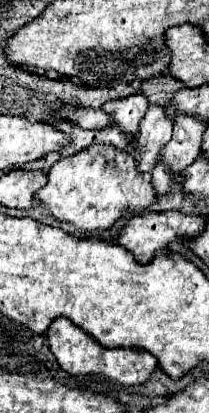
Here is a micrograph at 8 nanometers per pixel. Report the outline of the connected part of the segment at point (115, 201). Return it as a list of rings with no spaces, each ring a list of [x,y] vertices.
[[[89,145],[75,155],[63,157],[53,163],[47,177],[47,185],[39,189],[35,197],[39,197],[41,205],[49,209],[55,219],[75,223],[75,227],[83,231],[109,229],[125,211],[139,213],[157,201],[151,173],[141,173],[135,157],[113,145]]]

